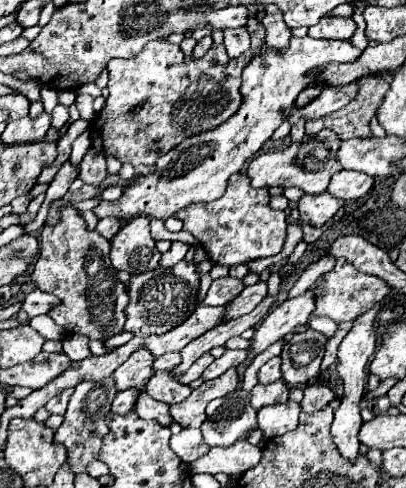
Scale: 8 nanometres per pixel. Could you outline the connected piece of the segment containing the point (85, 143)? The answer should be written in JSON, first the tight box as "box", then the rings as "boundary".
{"box":[69,131,91,167],"boundary":[[[85,131],[72,144],[72,151],[69,161],[74,166],[79,167],[82,158],[85,156],[88,149],[91,147],[91,131]]]}

